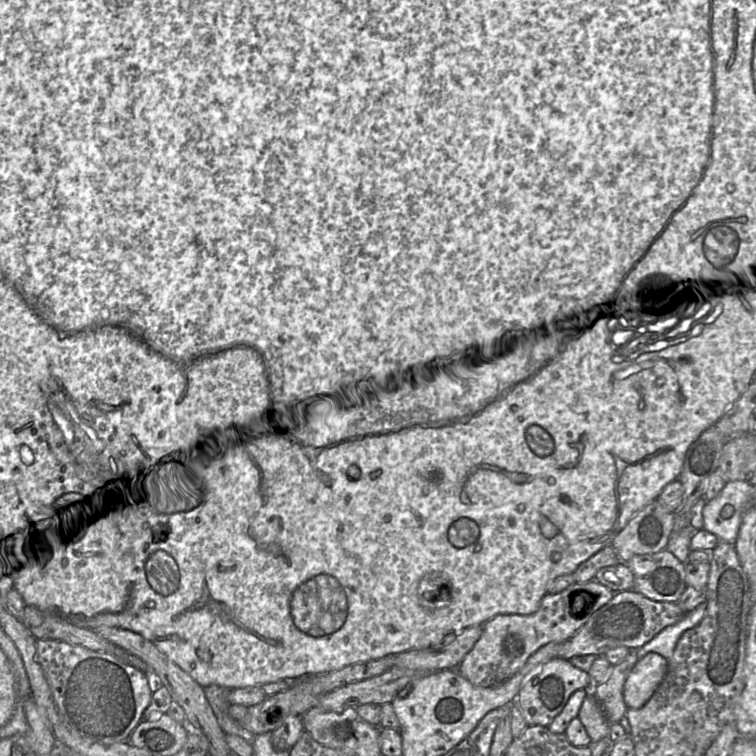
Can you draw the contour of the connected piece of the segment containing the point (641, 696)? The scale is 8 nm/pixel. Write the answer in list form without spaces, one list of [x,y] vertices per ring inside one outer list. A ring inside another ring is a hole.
[[[648,653],[638,660],[625,680],[623,699],[628,709],[643,707],[668,671],[668,661],[657,653]]]

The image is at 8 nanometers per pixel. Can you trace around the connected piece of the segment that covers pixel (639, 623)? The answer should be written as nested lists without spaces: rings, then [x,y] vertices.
[[[633,589],[615,593],[606,605],[563,643],[558,658],[570,660],[584,655],[599,657],[618,647],[635,651],[651,641],[665,627],[683,619],[685,615],[676,602],[651,600]]]

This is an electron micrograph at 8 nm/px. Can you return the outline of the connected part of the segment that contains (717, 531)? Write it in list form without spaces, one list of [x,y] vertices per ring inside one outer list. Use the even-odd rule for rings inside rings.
[[[729,481],[713,499],[705,502],[703,508],[703,529],[715,534],[720,541],[735,544],[742,517],[754,501],[755,487],[745,481]]]

